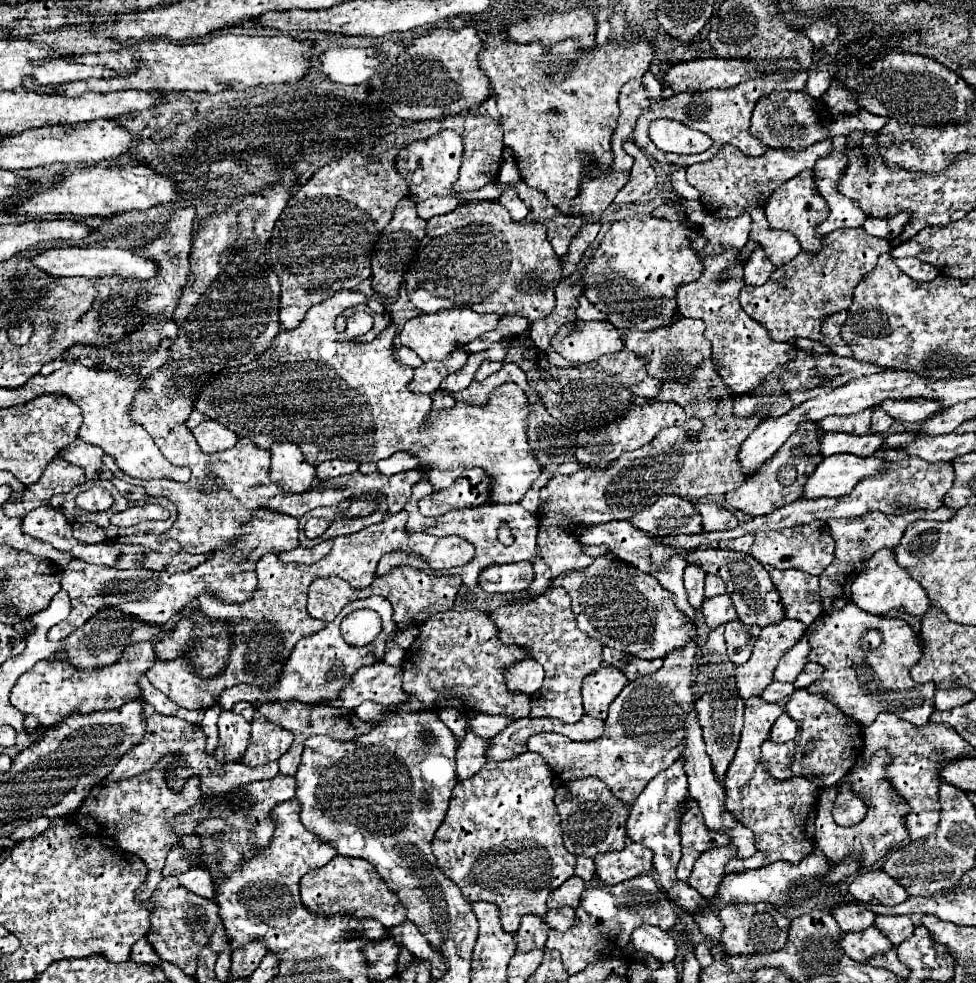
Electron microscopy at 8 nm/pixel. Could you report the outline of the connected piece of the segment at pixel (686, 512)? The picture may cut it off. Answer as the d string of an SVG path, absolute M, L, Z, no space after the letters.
M660 497L656 503L636 513L630 523L648 533L650 537L664 535L694 535L702 533L700 517L692 509L692 503L684 497Z

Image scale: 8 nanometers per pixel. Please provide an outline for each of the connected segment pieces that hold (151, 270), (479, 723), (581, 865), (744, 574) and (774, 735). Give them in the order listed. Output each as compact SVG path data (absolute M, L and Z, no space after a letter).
M74 247L74 249L48 249L32 257L32 263L50 277L88 277L98 279L106 275L132 277L132 279L150 279L156 275L156 263L144 257L136 257L132 251L108 249L108 247Z
M476 715L474 719L470 719L472 731L476 731L480 737L496 737L500 731L504 731L514 719L512 717L504 717L504 715Z
M584 856L577 857L574 869L575 876L582 878L584 881L589 881L595 876L595 873L596 867L594 867L592 859L586 859Z
M696 549L688 555L688 563L698 561L700 567L706 573L714 573L718 577L724 579L726 587L728 587L728 595L738 595L738 597L730 597L738 619L742 623L748 625L758 625L758 627L766 627L766 625L776 625L780 621L784 621L784 605L782 599L778 595L778 589L774 587L768 571L754 561L754 557L750 557L748 553L738 553L738 551L728 551L728 549Z
M782 713L776 719L776 723L774 723L772 731L770 731L770 741L774 741L774 743L786 743L786 741L792 741L796 737L796 733L798 733L796 723L786 713Z

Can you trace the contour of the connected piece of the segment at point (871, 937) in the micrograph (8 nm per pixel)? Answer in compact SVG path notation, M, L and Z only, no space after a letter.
M868 927L864 931L842 933L838 943L844 949L844 953L858 963L866 963L866 959L870 955L884 953L892 947L892 943L884 935L880 935L880 931L876 927Z

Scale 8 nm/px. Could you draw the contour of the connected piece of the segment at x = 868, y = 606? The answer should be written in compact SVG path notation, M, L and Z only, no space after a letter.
M880 549L870 557L864 571L852 583L852 601L860 609L864 609L868 613L874 613L874 615L880 615L880 613L884 615L892 609L908 609L908 613L914 613L914 615L922 617L930 607L928 595L924 593L920 583L914 581L910 577L910 573L896 563L894 553L890 549Z

